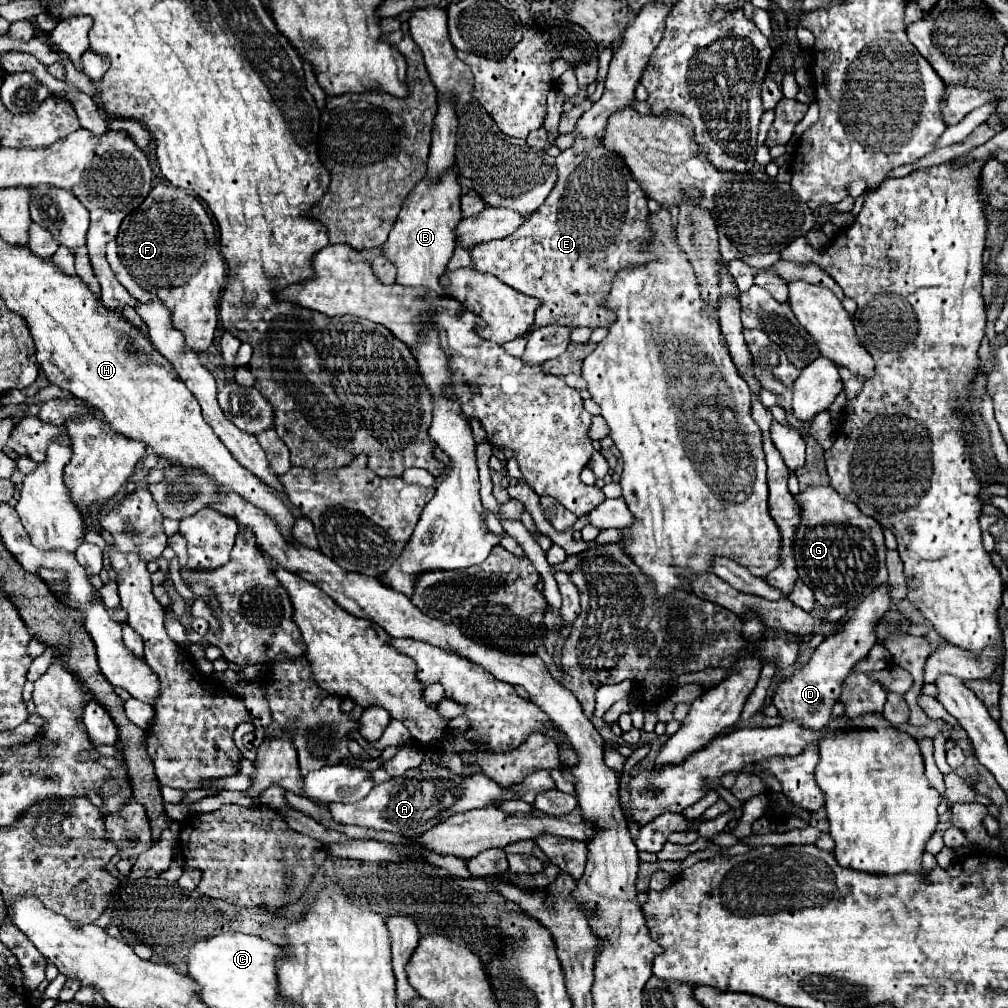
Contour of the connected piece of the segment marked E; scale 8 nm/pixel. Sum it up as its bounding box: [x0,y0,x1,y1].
[471,4,671,330]

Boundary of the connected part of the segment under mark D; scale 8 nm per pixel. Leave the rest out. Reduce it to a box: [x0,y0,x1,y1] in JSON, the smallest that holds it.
[773,584,891,730]

